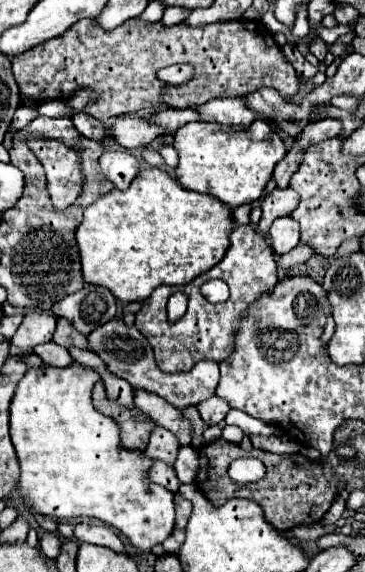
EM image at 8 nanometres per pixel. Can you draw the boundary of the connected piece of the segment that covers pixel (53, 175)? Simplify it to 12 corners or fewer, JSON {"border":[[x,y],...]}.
{"border":[[29,137],[43,163],[55,209],[75,203],[83,187],[79,155],[65,143]]}

